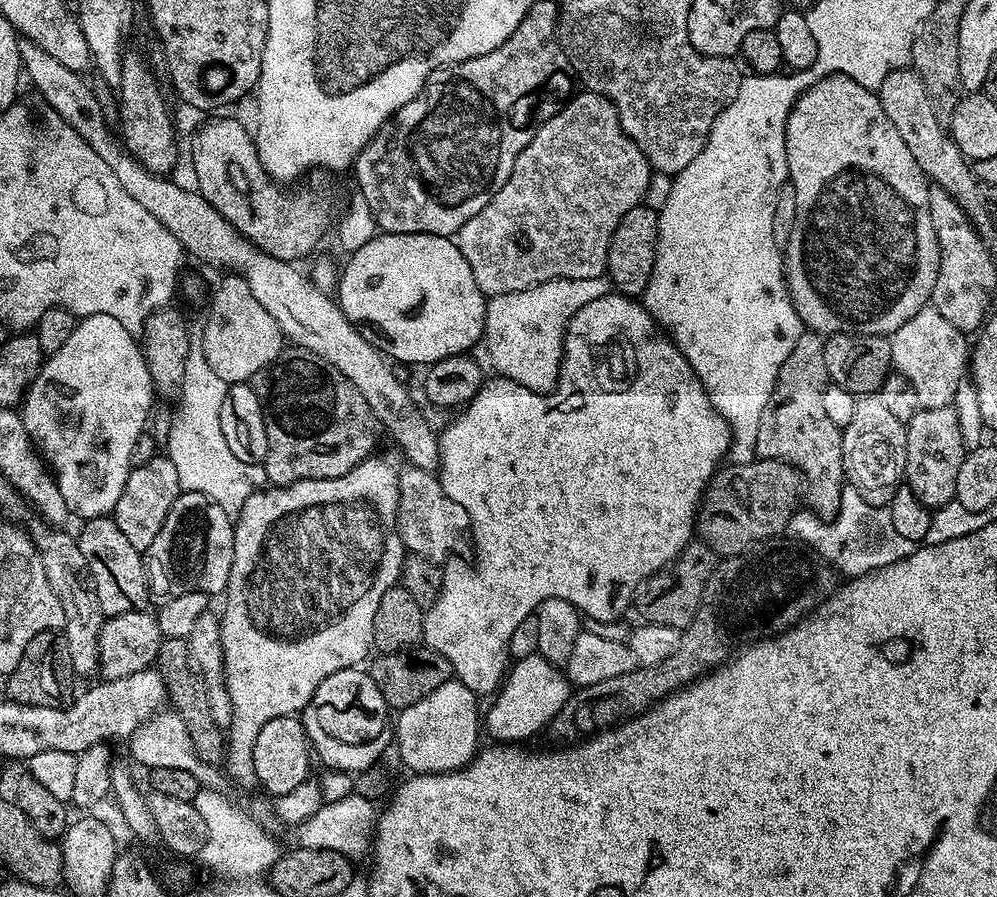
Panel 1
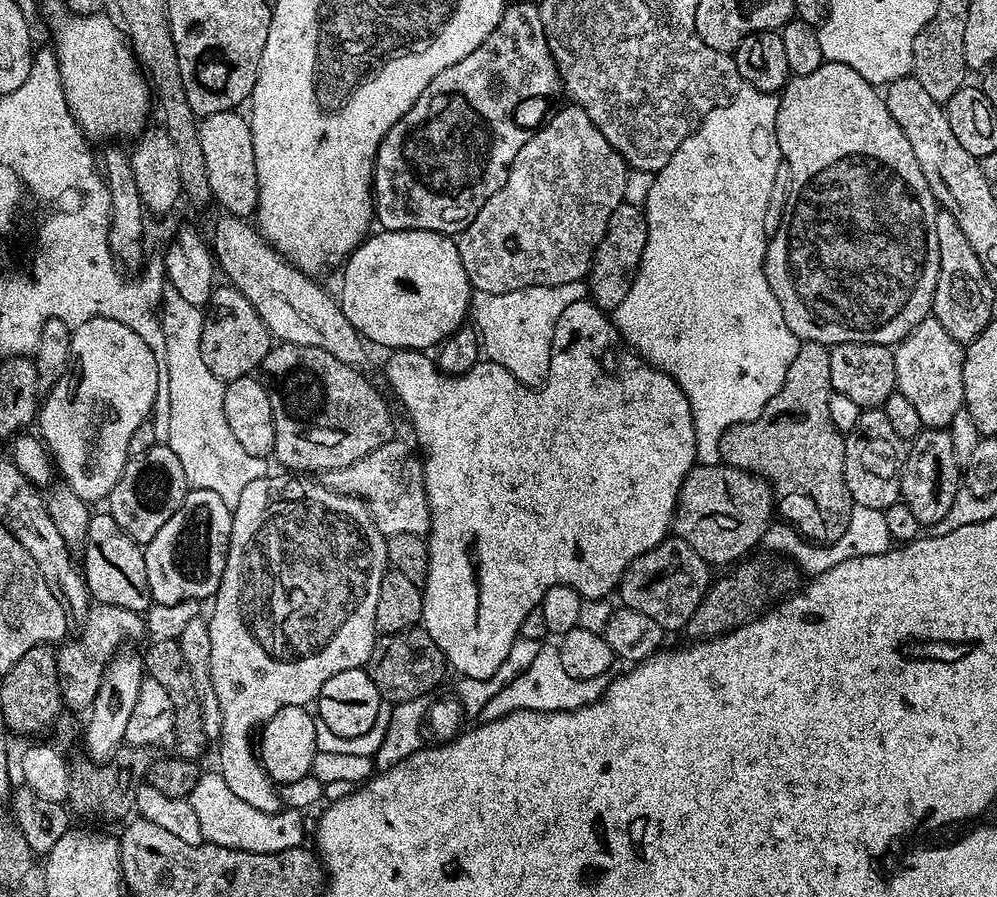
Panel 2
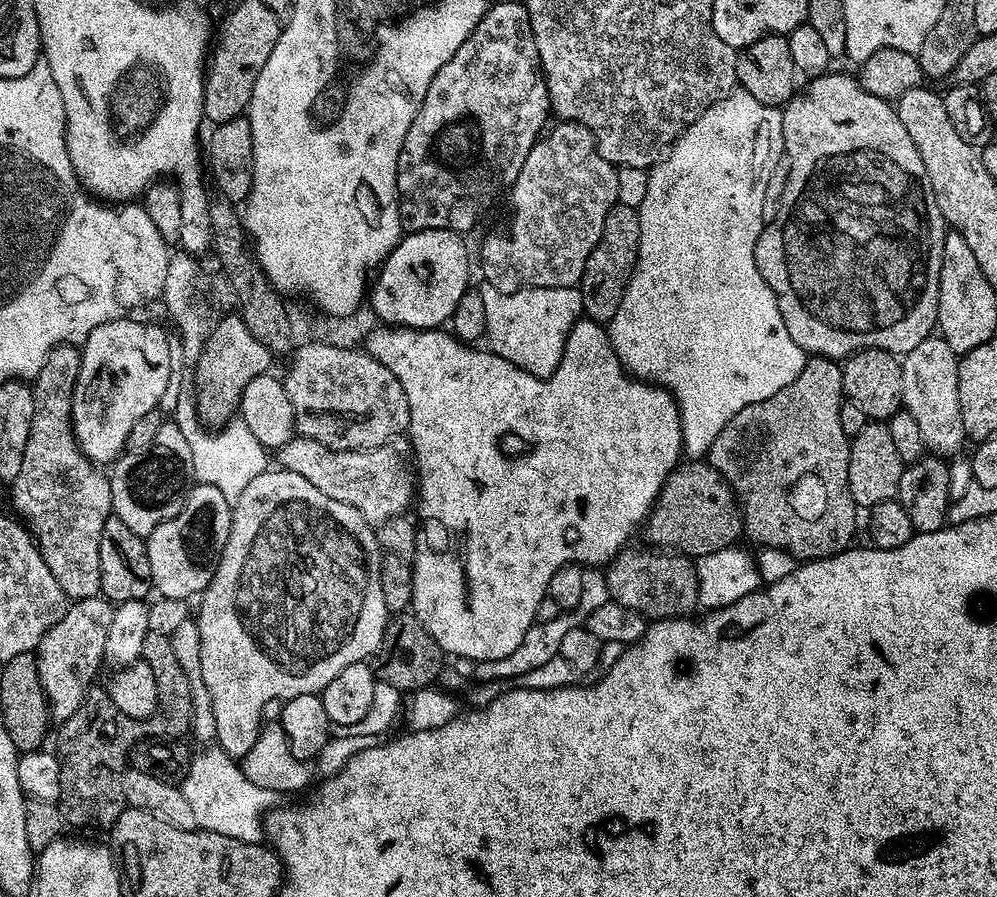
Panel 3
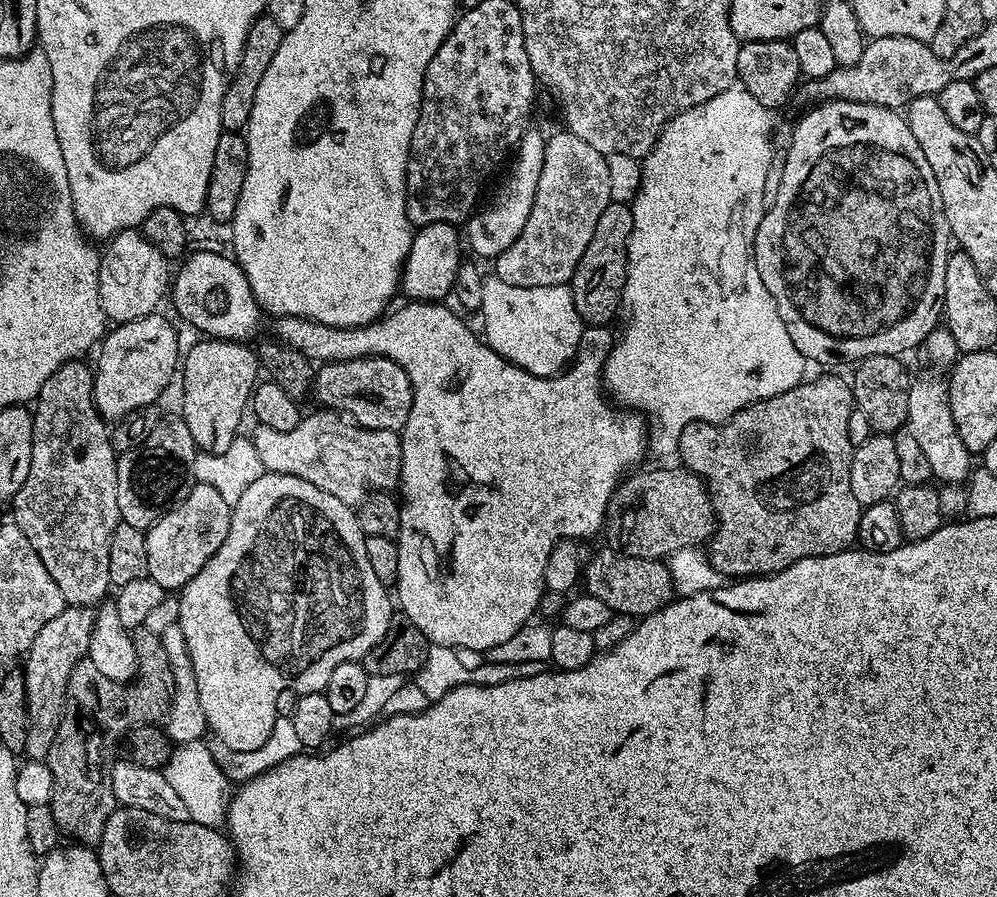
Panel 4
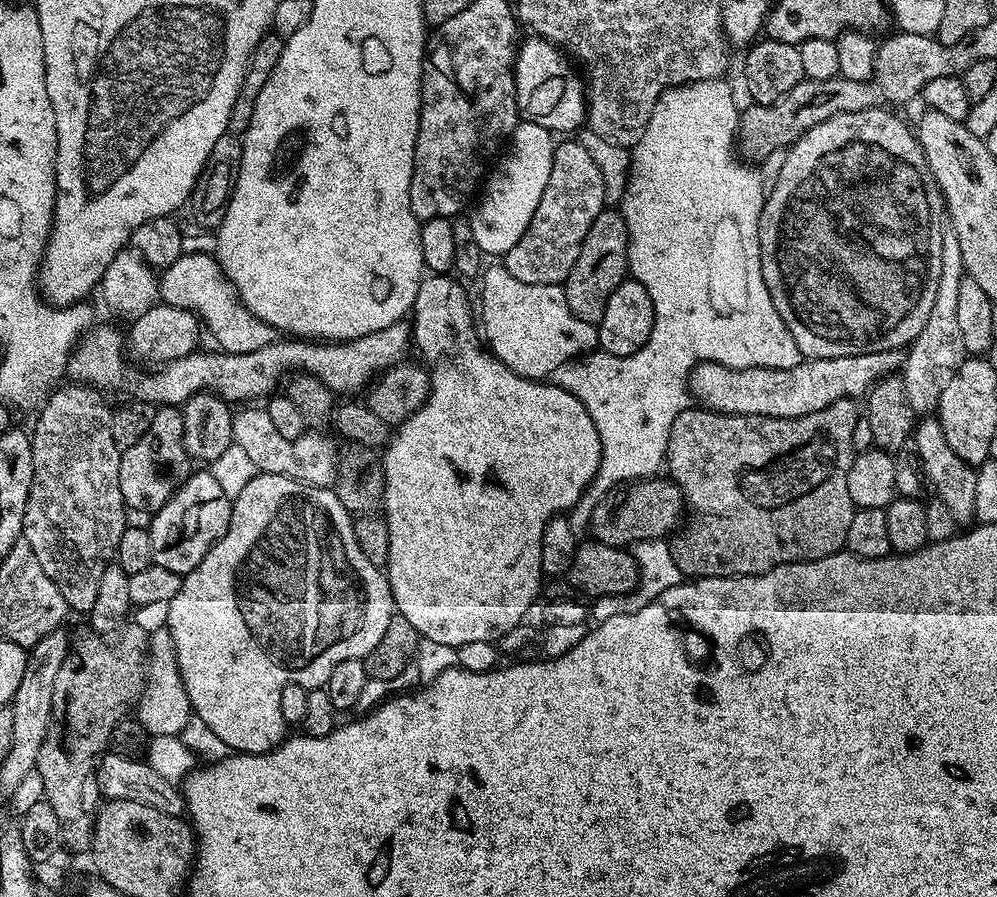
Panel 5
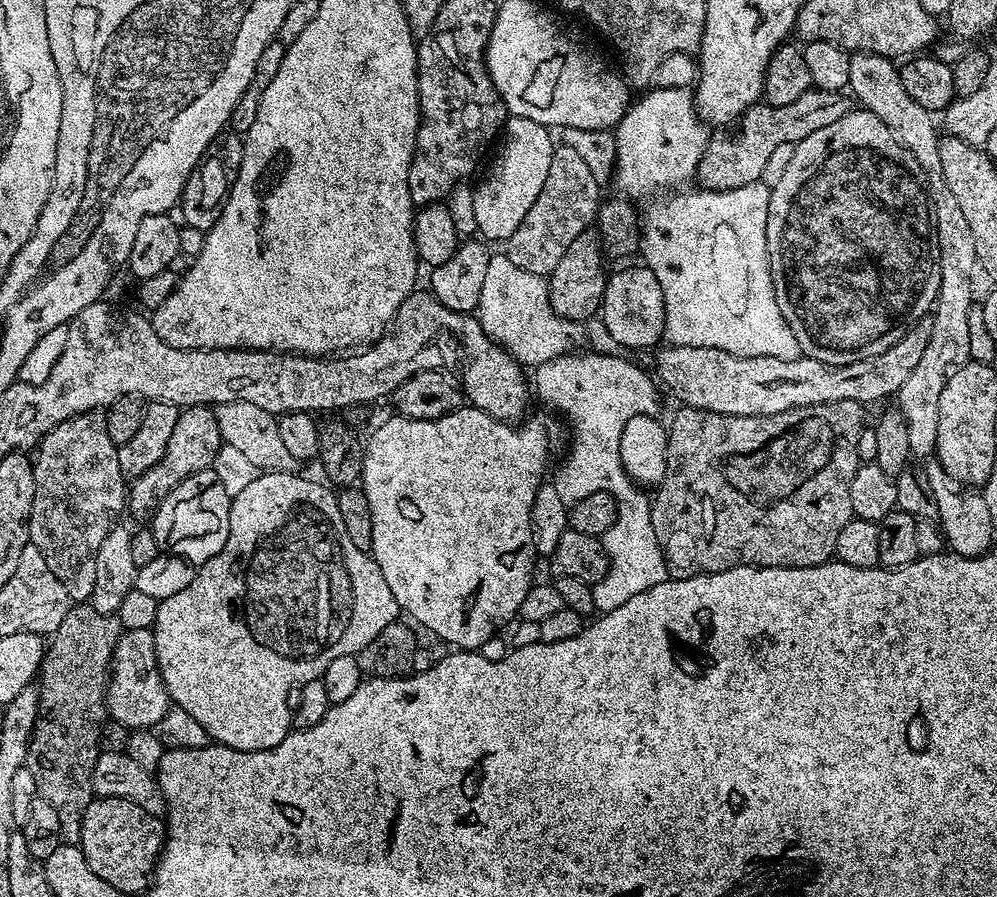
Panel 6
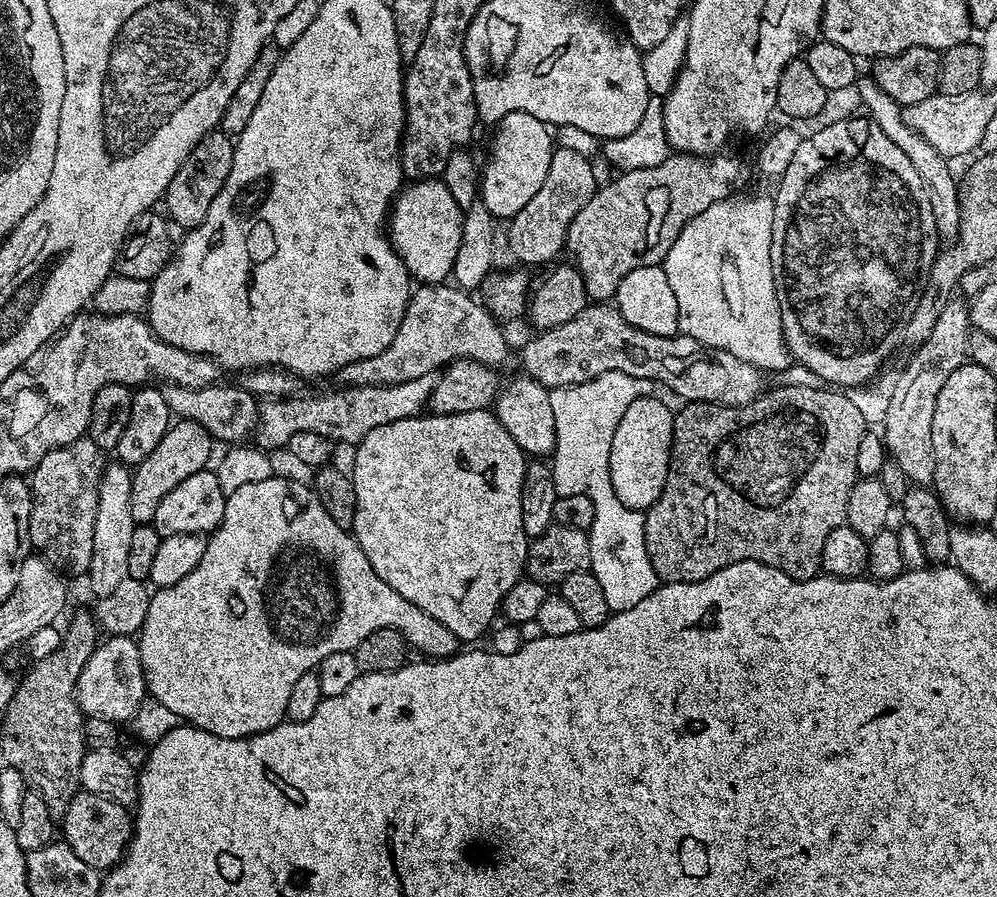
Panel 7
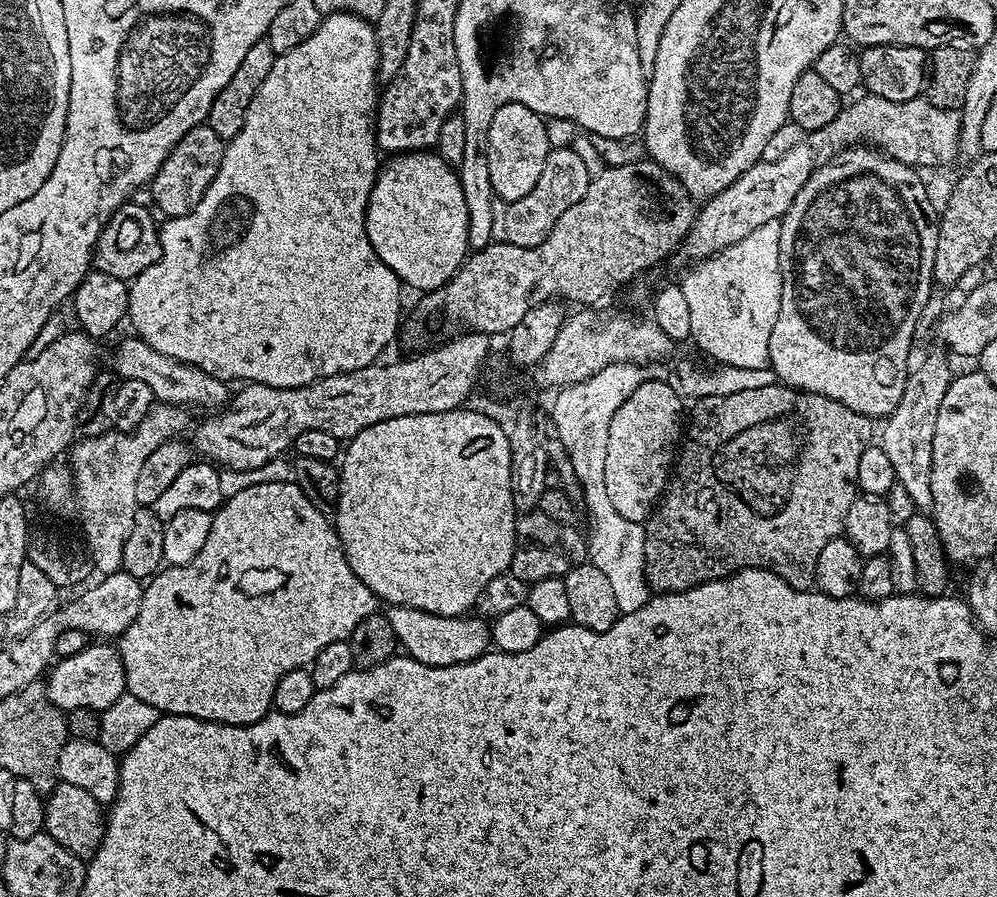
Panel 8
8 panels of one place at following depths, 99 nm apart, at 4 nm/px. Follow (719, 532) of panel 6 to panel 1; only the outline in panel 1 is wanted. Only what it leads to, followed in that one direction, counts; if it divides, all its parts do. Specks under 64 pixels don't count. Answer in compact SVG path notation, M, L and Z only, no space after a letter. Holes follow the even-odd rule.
M811 330L804 331L794 342L794 350L790 350L790 358L778 370L774 394L758 422L756 451L765 460L781 460L795 466L806 485L807 507L820 517L832 518L839 510L846 481L842 429L830 422L822 403L822 394L826 394L830 383L824 342L821 333Z

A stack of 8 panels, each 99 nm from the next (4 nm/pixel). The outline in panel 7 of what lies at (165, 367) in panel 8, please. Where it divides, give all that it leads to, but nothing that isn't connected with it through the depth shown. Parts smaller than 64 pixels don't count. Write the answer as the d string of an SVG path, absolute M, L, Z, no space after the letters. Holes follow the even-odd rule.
M214 383L205 388L187 388L177 384L164 384L162 391L166 398L166 406L170 406L173 417L198 422L210 433L213 441L228 440L224 442L244 442L256 431L258 419L258 400L251 396L237 383Z

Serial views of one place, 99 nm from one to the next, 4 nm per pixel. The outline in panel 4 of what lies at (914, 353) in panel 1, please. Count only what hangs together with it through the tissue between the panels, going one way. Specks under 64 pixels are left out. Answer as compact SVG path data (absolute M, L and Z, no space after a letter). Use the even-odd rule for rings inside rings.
M936 376L913 379L906 427L921 444L932 475L940 484L964 484L971 477L974 456L966 450L966 446L962 446L962 438L958 438L958 426L954 426L954 414L950 414L948 386L943 379L939 380Z

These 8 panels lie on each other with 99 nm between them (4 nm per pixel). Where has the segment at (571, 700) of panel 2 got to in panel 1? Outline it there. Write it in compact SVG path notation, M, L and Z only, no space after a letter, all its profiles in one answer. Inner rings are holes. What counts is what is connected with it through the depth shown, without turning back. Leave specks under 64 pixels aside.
M539 653L517 659L505 673L505 678L497 689L494 702L482 718L486 735L499 743L519 743L544 729L565 705L572 693L567 677Z

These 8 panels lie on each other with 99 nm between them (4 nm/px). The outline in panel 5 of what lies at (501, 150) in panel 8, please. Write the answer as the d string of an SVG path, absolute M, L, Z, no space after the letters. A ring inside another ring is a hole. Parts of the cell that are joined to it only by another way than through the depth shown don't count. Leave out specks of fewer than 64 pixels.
M521 119L512 132L503 153L504 161L500 164L500 176L489 175L483 181L482 191L471 209L470 223L474 230L474 242L478 242L485 257L503 257L526 234L538 202L542 202L542 193L546 191L546 182L550 182L550 166L554 166L554 150L557 141L551 128L538 126L538 122Z

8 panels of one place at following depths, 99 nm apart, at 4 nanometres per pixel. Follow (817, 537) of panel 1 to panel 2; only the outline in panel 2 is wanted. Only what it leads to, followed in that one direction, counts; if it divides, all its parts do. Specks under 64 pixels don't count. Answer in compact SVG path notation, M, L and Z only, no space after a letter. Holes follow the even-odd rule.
M853 505L850 524L846 528L846 532L835 543L813 544L804 539L790 524L774 522L766 530L760 544L767 553L787 556L805 575L813 577L829 572L834 566L838 566L850 558L870 557L872 554L884 553L892 546L892 539L886 528L885 516L881 509Z

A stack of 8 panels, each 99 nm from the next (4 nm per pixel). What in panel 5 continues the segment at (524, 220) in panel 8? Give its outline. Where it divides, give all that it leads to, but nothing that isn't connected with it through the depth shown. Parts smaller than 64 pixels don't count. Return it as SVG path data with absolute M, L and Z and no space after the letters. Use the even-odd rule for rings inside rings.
M561 139L554 150L554 166L550 166L550 182L546 182L542 202L538 202L538 210L534 210L534 218L530 218L530 226L526 226L526 234L522 234L518 246L504 253L503 267L508 268L510 274L518 278L518 282L563 285L568 279L570 270L574 270L574 262L578 262L580 247L592 230L594 218L598 218L598 214L605 211L605 208L603 178L599 167L595 165L590 153L586 151L584 145L580 144L579 139Z

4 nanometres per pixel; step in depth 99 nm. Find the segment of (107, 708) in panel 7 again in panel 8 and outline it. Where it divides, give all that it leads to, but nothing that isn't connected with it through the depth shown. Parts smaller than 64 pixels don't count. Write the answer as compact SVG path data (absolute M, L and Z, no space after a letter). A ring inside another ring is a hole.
M89 643L87 648L61 655L51 665L46 676L48 697L61 712L67 714L70 710L92 708L95 712L101 713L114 702L118 702L120 696L125 695L126 674L122 666L122 658L119 651L108 644L111 643Z

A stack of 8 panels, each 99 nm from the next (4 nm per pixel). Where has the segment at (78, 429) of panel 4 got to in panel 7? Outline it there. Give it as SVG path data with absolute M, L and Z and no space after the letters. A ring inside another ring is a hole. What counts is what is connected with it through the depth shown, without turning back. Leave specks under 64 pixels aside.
M81 438L62 446L58 450L50 450L42 462L30 473L32 486L32 509L30 510L30 545L43 559L61 573L87 573L90 558L94 554L94 526L98 514L98 486L100 475L106 467L102 450L92 440Z

